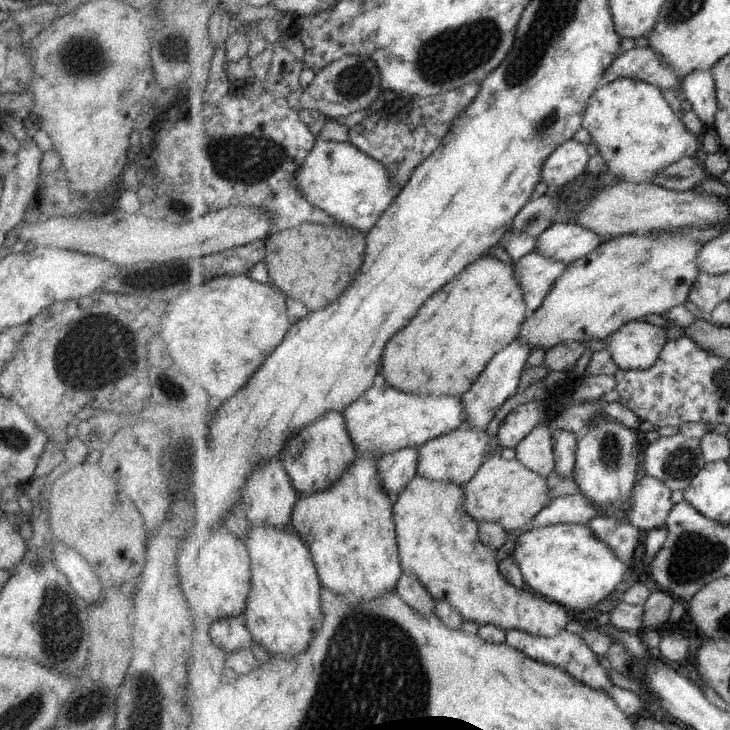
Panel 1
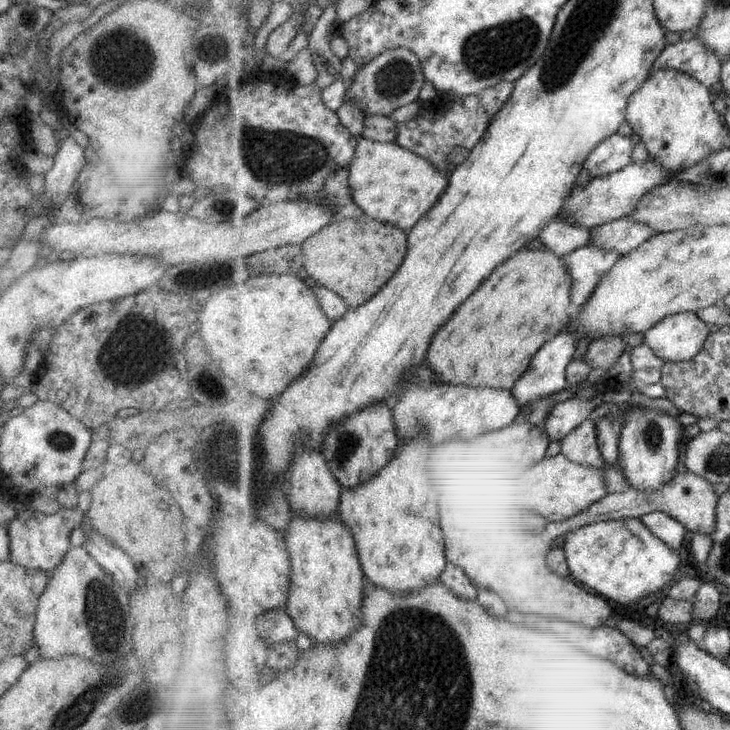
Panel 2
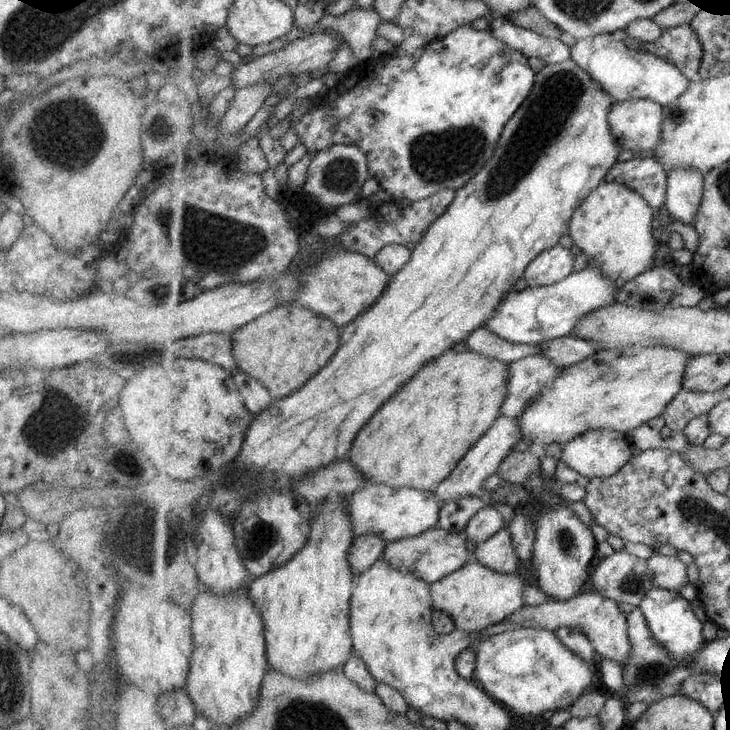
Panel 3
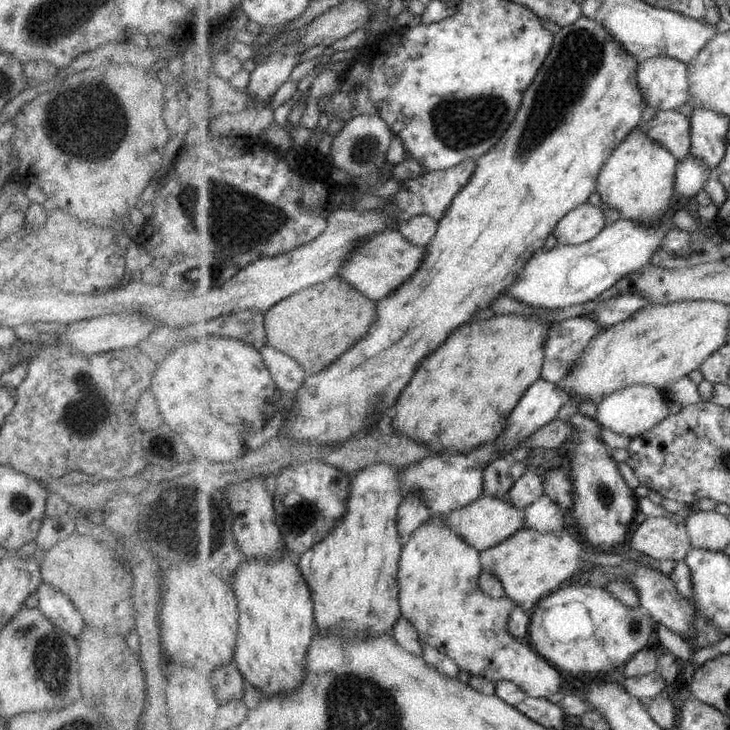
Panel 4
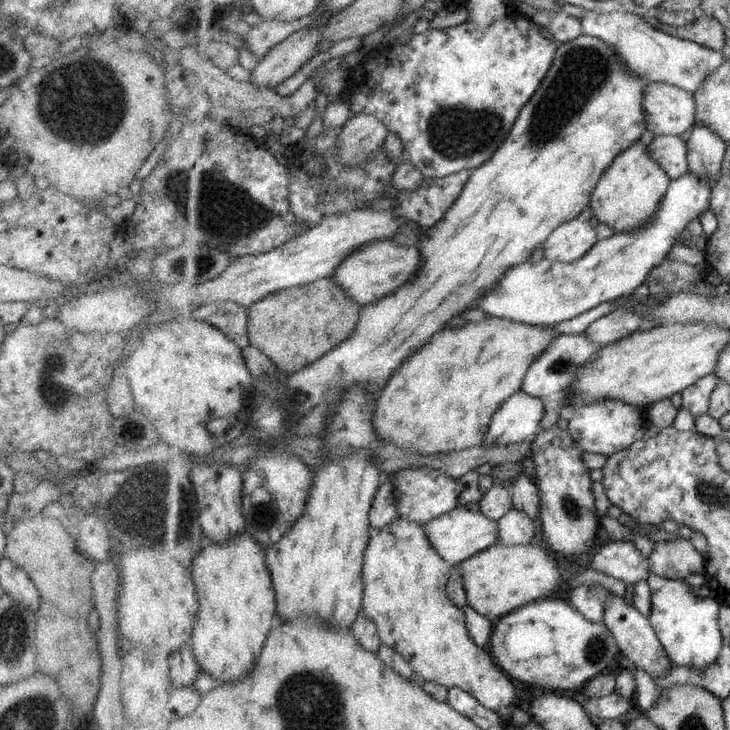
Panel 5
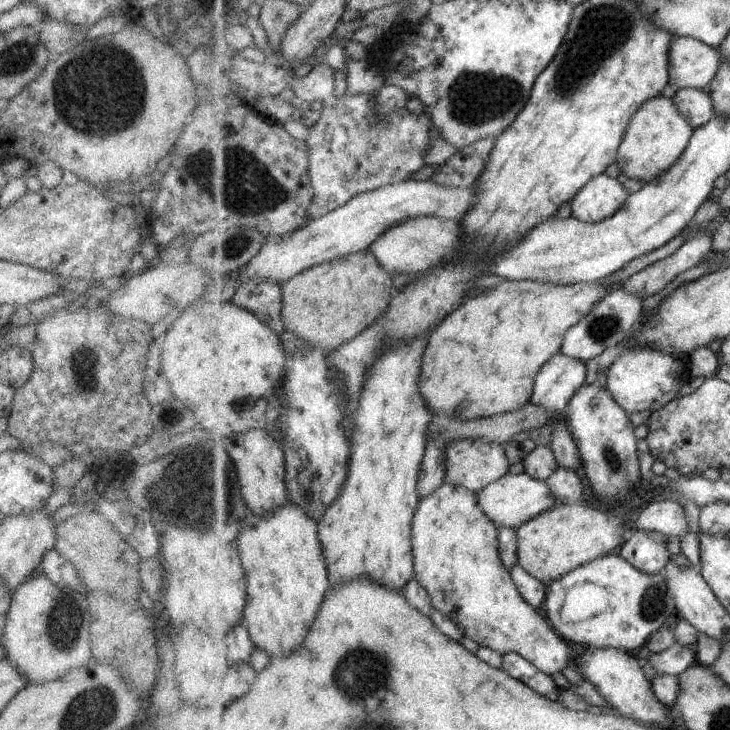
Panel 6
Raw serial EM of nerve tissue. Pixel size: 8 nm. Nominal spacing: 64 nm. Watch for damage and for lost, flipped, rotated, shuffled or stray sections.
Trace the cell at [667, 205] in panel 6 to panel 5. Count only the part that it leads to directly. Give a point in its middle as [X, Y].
[541, 293]

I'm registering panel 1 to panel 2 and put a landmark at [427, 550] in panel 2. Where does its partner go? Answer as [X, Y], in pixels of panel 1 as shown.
[380, 552]

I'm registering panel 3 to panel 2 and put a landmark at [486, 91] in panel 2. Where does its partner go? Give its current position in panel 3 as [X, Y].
[429, 195]

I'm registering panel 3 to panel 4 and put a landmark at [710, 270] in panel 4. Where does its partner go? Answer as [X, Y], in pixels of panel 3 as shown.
[680, 315]

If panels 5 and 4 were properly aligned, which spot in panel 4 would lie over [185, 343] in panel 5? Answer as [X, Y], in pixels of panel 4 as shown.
[205, 352]

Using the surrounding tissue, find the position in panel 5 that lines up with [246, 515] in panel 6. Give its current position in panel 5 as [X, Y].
[198, 531]

